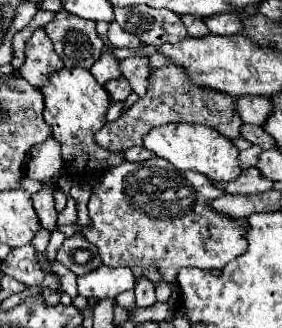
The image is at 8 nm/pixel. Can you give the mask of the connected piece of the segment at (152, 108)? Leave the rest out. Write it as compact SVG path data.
M169 64L157 68L149 76L149 88L143 98L139 98L127 112L123 112L121 118L107 122L97 132L97 144L109 150L127 150L131 146L139 146L143 136L151 128L167 122L195 122L213 126L229 140L239 138L243 126L243 120L237 116L233 96L225 96L225 92L213 92L213 88L197 88L197 84L189 84L189 76L185 76L185 70L177 68L177 64Z

